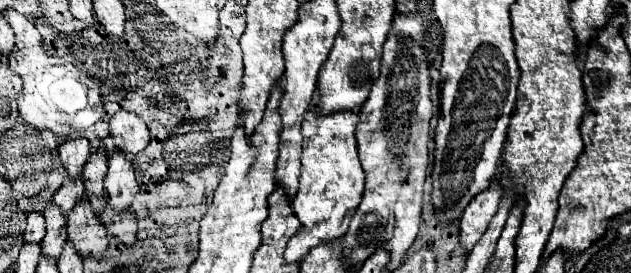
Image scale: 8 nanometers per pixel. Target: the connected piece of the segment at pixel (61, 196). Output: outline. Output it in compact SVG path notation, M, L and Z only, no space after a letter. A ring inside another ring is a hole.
M66 178L64 184L60 186L60 190L54 194L52 202L60 208L62 216L68 216L72 212L72 208L82 200L84 196L84 184L82 178Z

